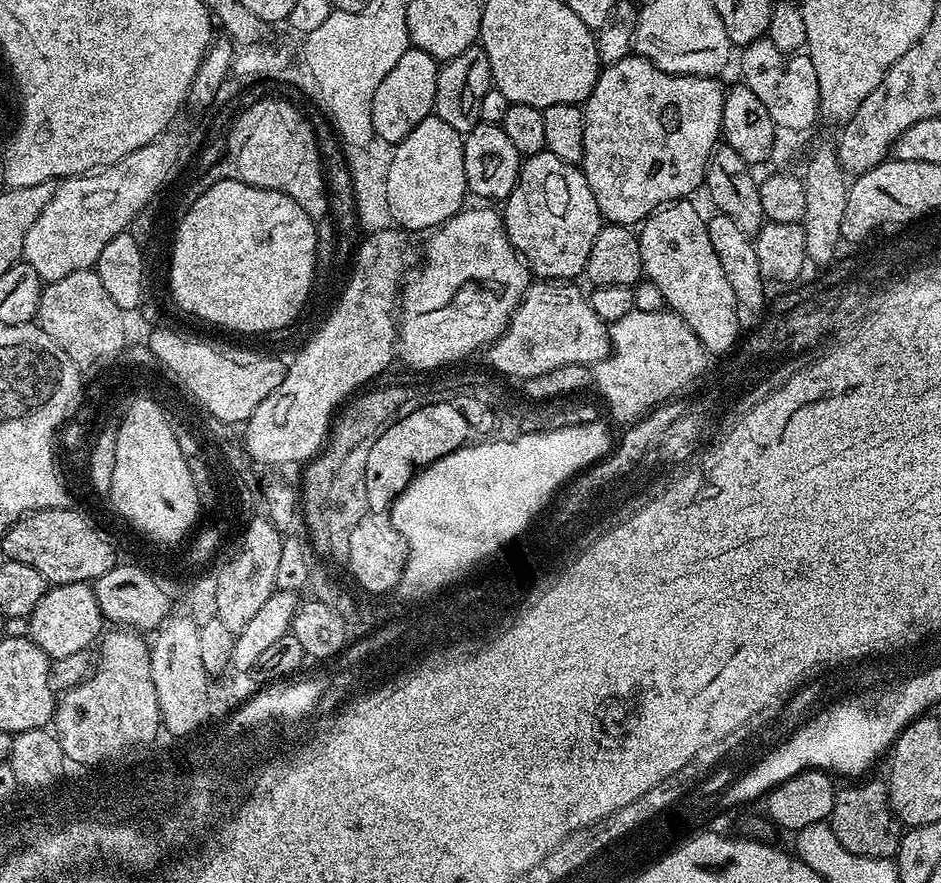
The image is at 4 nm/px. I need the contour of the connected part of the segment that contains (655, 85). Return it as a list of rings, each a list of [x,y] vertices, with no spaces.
[[[626,55],[613,64],[607,65],[601,71],[584,108],[584,159],[582,161],[584,177],[588,179],[590,190],[598,202],[601,217],[613,224],[625,226],[635,225],[635,220],[637,222],[643,221],[657,209],[691,197],[691,192],[705,183],[708,162],[722,140],[720,127],[722,126],[722,106],[724,105],[724,93],[726,91],[725,85],[720,85],[718,81],[711,80],[708,76],[675,76],[674,73],[663,72],[658,65],[651,64],[650,61],[643,60],[642,57],[636,55]]]

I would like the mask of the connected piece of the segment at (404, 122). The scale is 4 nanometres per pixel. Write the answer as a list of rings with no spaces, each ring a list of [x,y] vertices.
[[[410,46],[394,62],[394,70],[378,82],[378,90],[374,90],[372,99],[372,125],[379,139],[384,139],[389,146],[395,146],[405,140],[427,116],[433,115],[436,106],[436,74],[438,61],[421,48]]]

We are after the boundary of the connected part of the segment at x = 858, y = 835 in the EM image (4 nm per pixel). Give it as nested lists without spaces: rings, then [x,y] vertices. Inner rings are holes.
[[[883,779],[852,784],[849,788],[841,787],[834,798],[830,827],[842,846],[859,856],[892,860],[900,849],[902,825],[892,812],[892,804],[888,801],[888,785]]]

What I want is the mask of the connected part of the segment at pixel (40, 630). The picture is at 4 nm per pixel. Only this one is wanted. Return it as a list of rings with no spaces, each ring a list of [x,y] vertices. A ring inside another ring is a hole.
[[[87,583],[57,584],[45,591],[43,598],[32,612],[30,639],[49,658],[78,654],[88,650],[92,643],[94,643],[93,645],[97,643],[98,637],[101,635],[100,622],[102,623],[102,613],[93,589]]]

